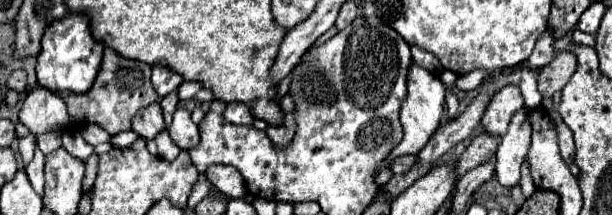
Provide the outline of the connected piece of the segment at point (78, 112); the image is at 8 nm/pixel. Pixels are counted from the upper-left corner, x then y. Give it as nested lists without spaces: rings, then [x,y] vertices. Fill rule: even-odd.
[[[104,48],[104,58],[98,70],[98,76],[92,84],[92,88],[84,94],[76,94],[76,92],[56,92],[68,106],[68,114],[72,120],[72,126],[80,126],[82,124],[98,124],[102,126],[110,136],[130,130],[130,122],[132,116],[144,108],[150,106],[152,102],[156,102],[158,94],[152,88],[150,82],[150,72],[152,68],[144,62],[138,60],[128,60],[118,56],[112,48]]]

